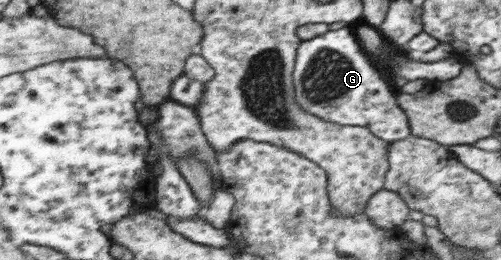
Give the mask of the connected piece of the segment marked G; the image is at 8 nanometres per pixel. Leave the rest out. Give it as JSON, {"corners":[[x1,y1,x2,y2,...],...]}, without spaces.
{"corners":[[351,26,328,30,298,45,292,73,295,100,303,110,323,122,339,126,361,126,388,143,402,140,409,134,406,113,401,112,391,88,367,62,357,40,347,28]]}

